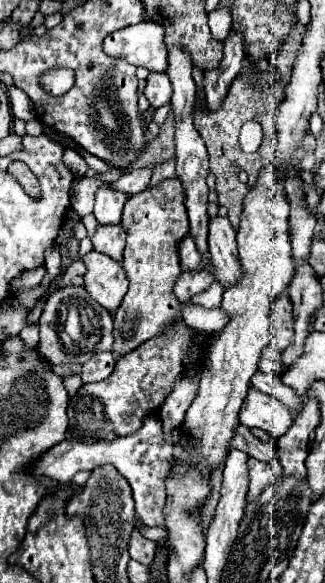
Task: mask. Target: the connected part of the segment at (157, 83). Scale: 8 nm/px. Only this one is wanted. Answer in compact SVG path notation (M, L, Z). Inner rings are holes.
M149 74L147 78L147 88L145 88L145 96L151 104L151 108L161 108L165 104L171 102L171 82L167 74Z

